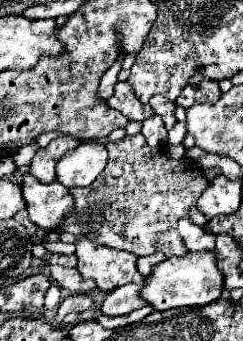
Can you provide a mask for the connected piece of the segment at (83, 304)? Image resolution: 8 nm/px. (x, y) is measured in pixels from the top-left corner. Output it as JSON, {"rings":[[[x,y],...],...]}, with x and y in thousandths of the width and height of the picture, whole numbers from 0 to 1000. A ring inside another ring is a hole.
{"rings":[[[313,862],[313,868],[280,868],[255,880],[255,891],[243,894],[230,941],[255,944],[263,927],[280,915],[346,915],[379,897],[379,874],[362,862]]]}

